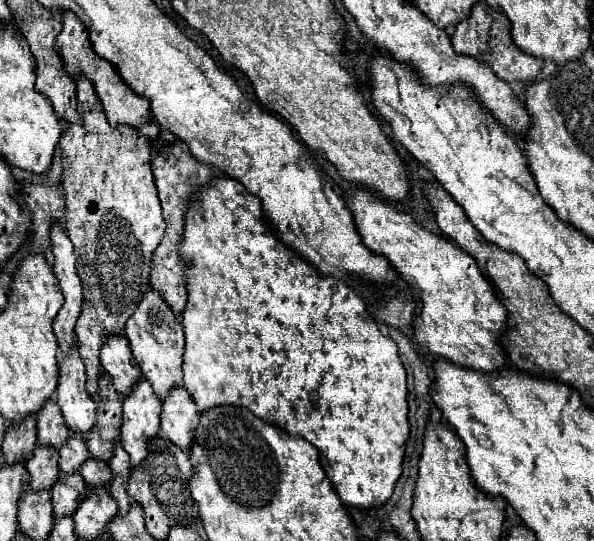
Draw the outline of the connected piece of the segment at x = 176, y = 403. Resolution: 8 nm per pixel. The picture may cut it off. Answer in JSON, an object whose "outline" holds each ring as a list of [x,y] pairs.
{"outline":[[[185,386],[169,390],[169,396],[165,396],[163,400],[161,434],[169,438],[173,444],[189,448],[193,442],[195,428],[199,424],[199,412],[193,400],[189,400],[189,392],[185,392],[183,388]]]}

